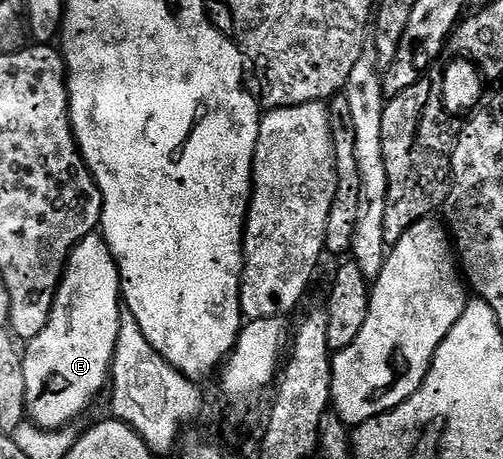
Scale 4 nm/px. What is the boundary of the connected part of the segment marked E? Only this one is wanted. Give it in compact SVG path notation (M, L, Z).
M92 232L79 241L64 273L65 285L70 294L62 313L55 312L25 350L29 414L40 429L65 430L105 391L122 331L124 282L105 236Z

